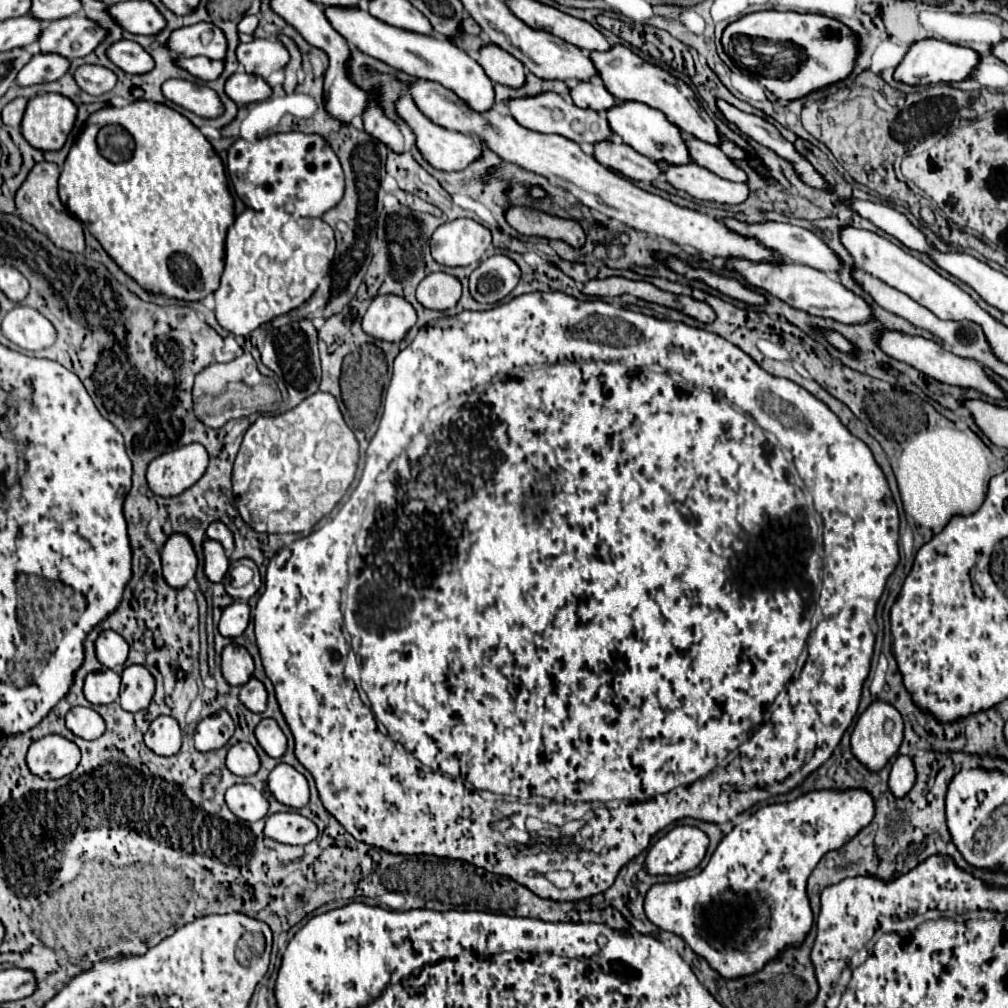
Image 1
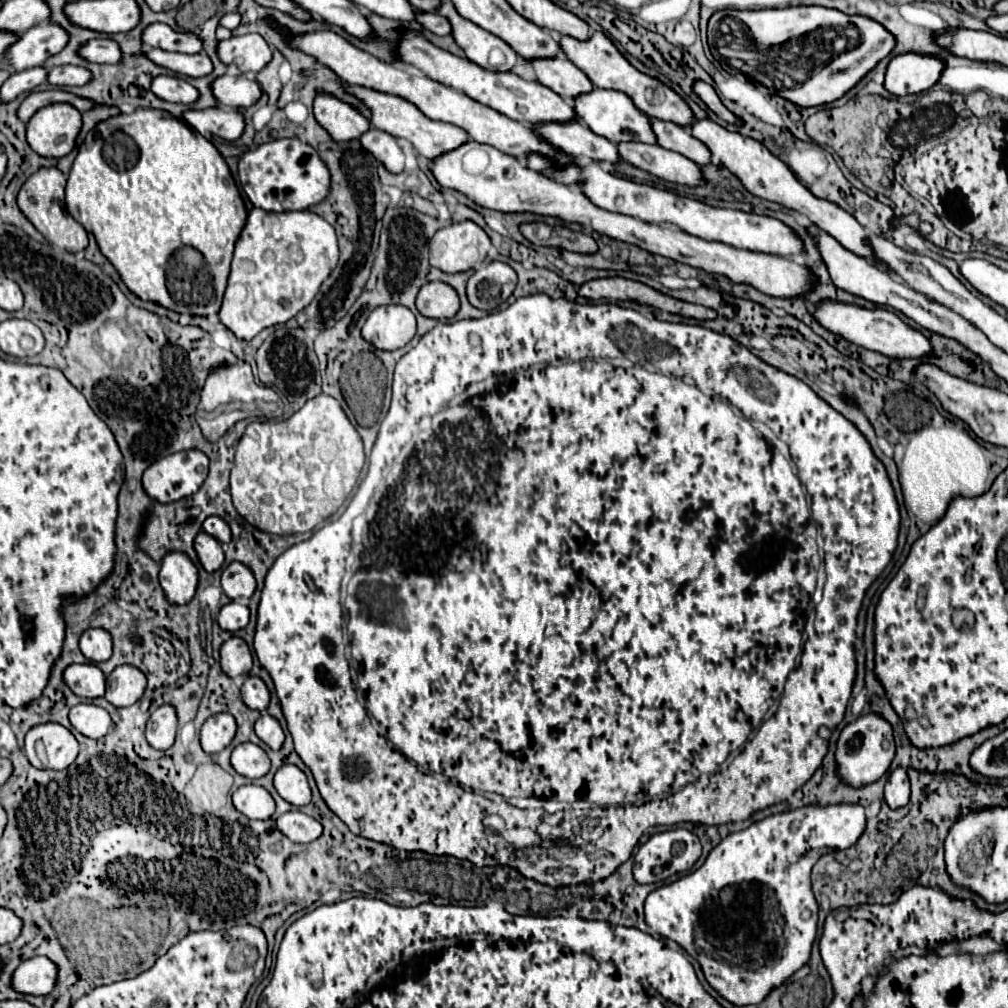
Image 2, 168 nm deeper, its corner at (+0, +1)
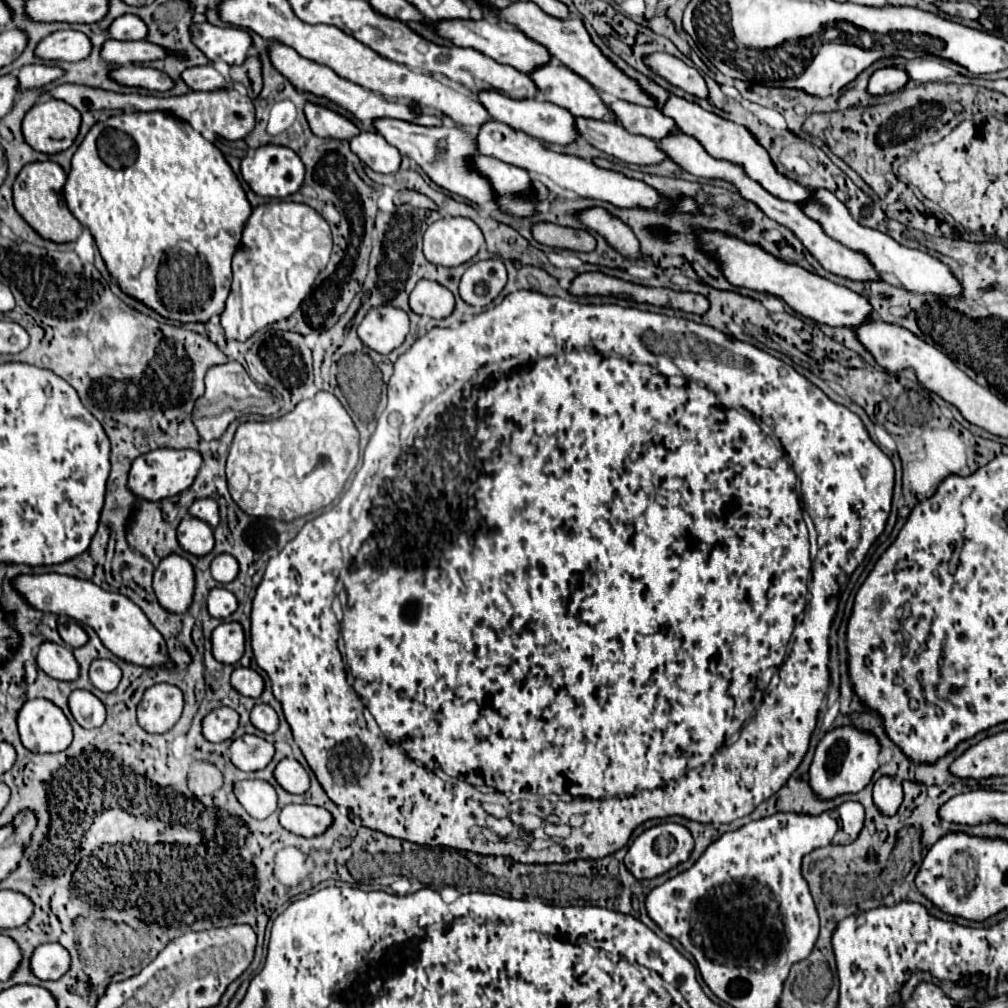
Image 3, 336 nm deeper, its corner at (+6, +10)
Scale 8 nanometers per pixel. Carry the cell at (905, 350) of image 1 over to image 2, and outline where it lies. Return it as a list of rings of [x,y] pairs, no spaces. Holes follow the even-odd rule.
[[[825,299],[825,301],[819,301],[815,305],[813,317],[827,331],[831,331],[835,335],[841,335],[843,339],[847,339],[855,345],[861,345],[865,349],[883,353],[887,357],[923,357],[923,355],[931,353],[931,343],[919,331],[905,325],[895,313],[879,309],[879,307],[865,309],[865,307],[859,307],[859,305]]]

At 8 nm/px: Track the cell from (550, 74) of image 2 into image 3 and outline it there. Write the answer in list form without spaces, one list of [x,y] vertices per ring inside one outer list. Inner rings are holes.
[[[493,18],[463,20],[463,22],[435,22],[435,30],[439,36],[449,38],[455,46],[479,50],[479,52],[491,56],[493,60],[497,60],[499,64],[509,64],[525,74],[533,74],[535,70],[539,70],[551,62],[551,54],[547,52],[547,48],[543,44],[525,36],[515,26],[511,26],[507,22],[497,22]]]

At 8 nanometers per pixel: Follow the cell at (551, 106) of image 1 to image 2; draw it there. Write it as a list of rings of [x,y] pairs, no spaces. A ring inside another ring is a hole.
[[[403,29],[399,43],[397,43],[397,51],[395,55],[399,57],[399,61],[423,71],[429,79],[439,81],[447,87],[453,87],[461,93],[465,93],[467,97],[479,101],[481,105],[487,105],[503,115],[507,115],[509,119],[521,121],[521,123],[547,123],[547,121],[571,121],[575,115],[573,105],[569,105],[567,101],[563,101],[555,91],[549,91],[549,87],[537,83],[537,81],[527,81],[519,75],[515,75],[513,71],[485,71],[483,67],[477,67],[477,63],[465,59],[465,57],[457,57],[449,51],[443,51],[439,47],[435,47],[433,43],[429,43],[419,31],[413,29]]]

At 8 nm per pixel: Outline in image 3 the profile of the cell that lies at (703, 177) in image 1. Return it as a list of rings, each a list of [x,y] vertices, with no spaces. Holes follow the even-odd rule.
[[[575,118],[575,122],[579,134],[589,144],[627,164],[651,166],[667,160],[667,154],[655,140],[631,134],[617,122],[595,122],[591,118]]]

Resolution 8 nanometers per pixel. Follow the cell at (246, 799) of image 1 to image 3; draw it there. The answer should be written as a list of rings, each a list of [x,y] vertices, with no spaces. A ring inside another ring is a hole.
[[[241,780],[235,784],[233,792],[253,818],[267,818],[277,808],[275,788],[265,780]]]

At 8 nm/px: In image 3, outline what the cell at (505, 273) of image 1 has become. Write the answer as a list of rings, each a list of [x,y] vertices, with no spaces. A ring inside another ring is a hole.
[[[499,258],[481,260],[465,270],[459,284],[459,294],[467,304],[485,308],[499,296],[505,284],[507,284],[505,264]]]

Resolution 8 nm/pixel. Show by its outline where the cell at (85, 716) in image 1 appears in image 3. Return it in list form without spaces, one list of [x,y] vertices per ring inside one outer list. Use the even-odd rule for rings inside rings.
[[[73,690],[69,696],[69,710],[83,728],[97,728],[105,722],[105,706],[89,690]]]

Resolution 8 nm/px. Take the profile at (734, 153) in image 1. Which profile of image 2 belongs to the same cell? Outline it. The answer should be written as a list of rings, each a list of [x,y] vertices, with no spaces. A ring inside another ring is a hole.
[[[701,119],[701,121],[693,121],[691,125],[691,135],[697,137],[701,143],[707,145],[707,149],[711,151],[713,157],[717,157],[741,183],[743,187],[755,195],[755,197],[761,197],[761,199],[767,199],[767,201],[775,201],[787,209],[793,209],[801,215],[805,215],[811,223],[815,223],[819,229],[827,231],[829,235],[833,235],[845,249],[853,251],[855,255],[861,255],[865,259],[869,259],[871,263],[879,265],[873,255],[871,255],[871,247],[867,245],[865,237],[865,229],[857,223],[857,219],[853,215],[849,215],[845,209],[841,209],[839,205],[827,201],[827,199],[819,199],[815,197],[807,187],[803,187],[797,177],[793,175],[793,171],[781,163],[781,159],[777,159],[765,145],[757,143],[755,139],[749,139],[749,137],[743,137],[741,133],[737,131],[727,131],[723,129],[721,125],[717,125],[715,121],[711,119]]]

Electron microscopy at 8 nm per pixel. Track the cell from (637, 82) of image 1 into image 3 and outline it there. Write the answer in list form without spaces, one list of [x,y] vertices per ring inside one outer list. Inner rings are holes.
[[[515,2],[509,8],[495,8],[495,14],[501,22],[509,22],[515,28],[523,30],[523,34],[527,34],[529,38],[533,38],[535,42],[547,46],[551,58],[557,58],[563,66],[567,66],[569,70],[577,72],[579,76],[583,76],[587,82],[591,82],[603,96],[613,96],[619,100],[627,100],[627,102],[635,102],[641,106],[657,106],[657,100],[647,94],[641,84],[635,78],[629,78],[623,70],[619,70],[591,40],[589,32],[585,30],[585,24],[581,18],[565,18],[565,20],[557,20],[551,18],[549,14],[545,14],[537,4],[533,2]]]

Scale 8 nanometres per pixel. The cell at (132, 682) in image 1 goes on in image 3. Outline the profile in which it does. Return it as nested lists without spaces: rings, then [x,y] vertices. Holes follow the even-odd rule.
[[[95,660],[89,668],[89,678],[101,692],[113,692],[119,686],[121,676],[123,672],[113,660]]]

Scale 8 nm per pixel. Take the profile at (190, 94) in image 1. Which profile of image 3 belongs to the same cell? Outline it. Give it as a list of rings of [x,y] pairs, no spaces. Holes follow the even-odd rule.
[[[135,64],[117,68],[115,80],[125,86],[139,86],[139,88],[157,90],[157,92],[167,92],[175,86],[175,82],[167,74],[149,66],[135,66]]]

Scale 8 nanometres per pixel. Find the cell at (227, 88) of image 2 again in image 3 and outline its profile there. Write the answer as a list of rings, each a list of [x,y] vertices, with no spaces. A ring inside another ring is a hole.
[[[213,64],[207,66],[199,66],[199,68],[191,68],[183,72],[183,80],[187,82],[187,86],[191,90],[203,90],[203,92],[213,92],[213,90],[221,90],[227,88],[225,78],[213,68]]]

